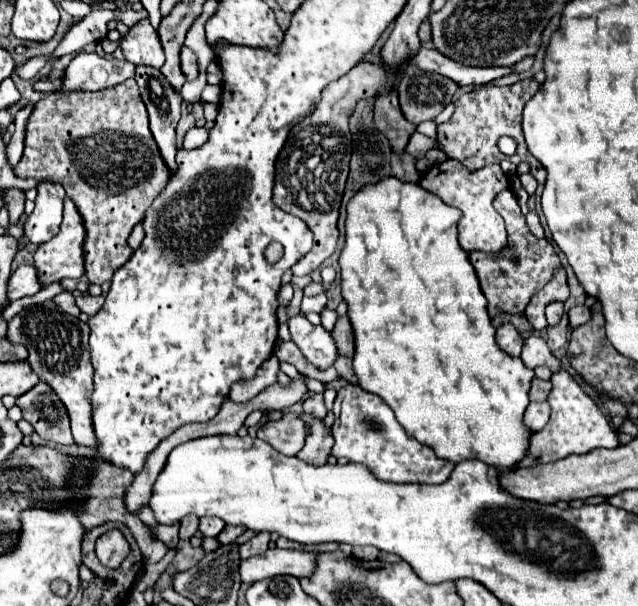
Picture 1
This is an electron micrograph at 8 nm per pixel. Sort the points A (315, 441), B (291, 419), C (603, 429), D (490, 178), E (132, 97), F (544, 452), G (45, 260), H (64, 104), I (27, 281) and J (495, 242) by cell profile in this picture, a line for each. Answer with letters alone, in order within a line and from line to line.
A
B
C F
D J
E H
G
I

